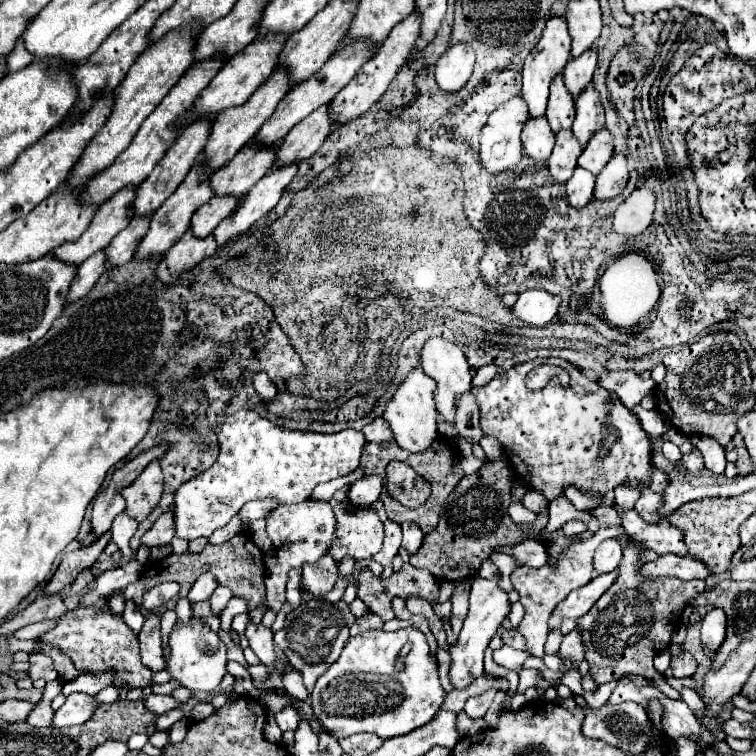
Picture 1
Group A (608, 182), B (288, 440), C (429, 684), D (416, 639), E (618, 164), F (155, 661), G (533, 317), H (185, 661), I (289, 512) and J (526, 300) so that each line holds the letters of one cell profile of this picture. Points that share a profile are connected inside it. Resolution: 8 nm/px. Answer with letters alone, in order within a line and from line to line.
A E
B
C D
F
G J
H
I

